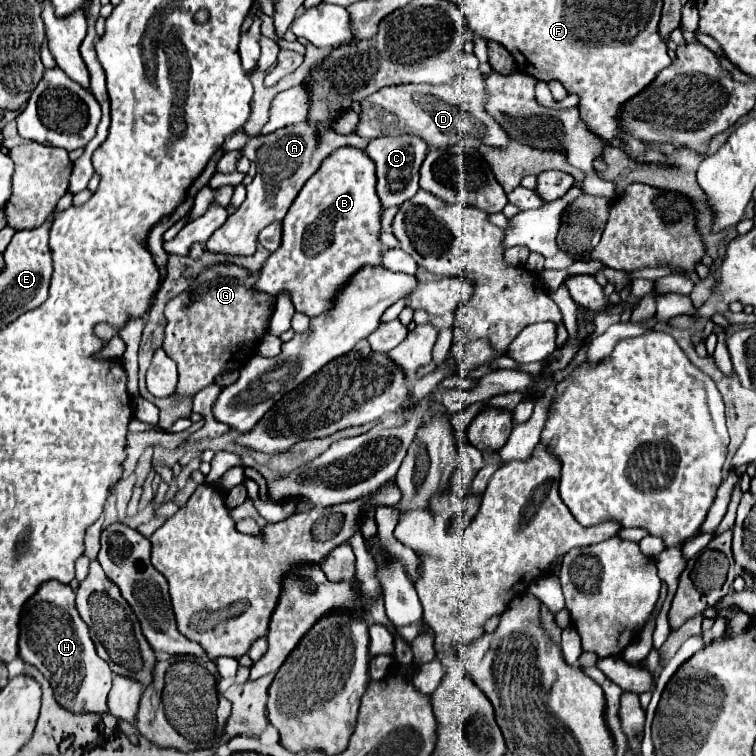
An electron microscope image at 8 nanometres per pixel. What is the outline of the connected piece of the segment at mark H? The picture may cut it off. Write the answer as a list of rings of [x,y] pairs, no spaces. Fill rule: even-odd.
[[[50,580],[28,600],[20,620],[20,658],[36,666],[54,690],[56,702],[74,714],[106,714],[112,670],[96,656],[88,626],[80,618],[70,586]]]

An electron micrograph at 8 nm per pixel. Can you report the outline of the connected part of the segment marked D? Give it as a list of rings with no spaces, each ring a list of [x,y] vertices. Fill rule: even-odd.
[[[460,70],[452,84],[400,84],[388,86],[368,96],[362,104],[358,136],[372,140],[380,136],[418,136],[428,144],[428,150],[440,150],[448,146],[478,148],[482,144],[492,148],[506,148],[510,136],[504,128],[486,112],[486,84],[480,70]]]

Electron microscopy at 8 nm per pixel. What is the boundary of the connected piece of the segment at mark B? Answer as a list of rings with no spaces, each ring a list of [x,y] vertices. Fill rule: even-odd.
[[[344,146],[338,148],[320,170],[304,184],[304,188],[298,192],[296,200],[292,202],[292,208],[288,210],[284,224],[284,236],[282,246],[270,254],[270,258],[264,262],[258,280],[254,282],[256,292],[270,294],[274,300],[286,292],[296,308],[296,312],[302,312],[310,318],[320,316],[334,308],[334,300],[340,294],[340,290],[350,282],[350,278],[364,266],[380,266],[384,258],[384,250],[380,244],[380,216],[382,206],[380,198],[376,196],[376,170],[372,160],[368,160],[364,150]]]

